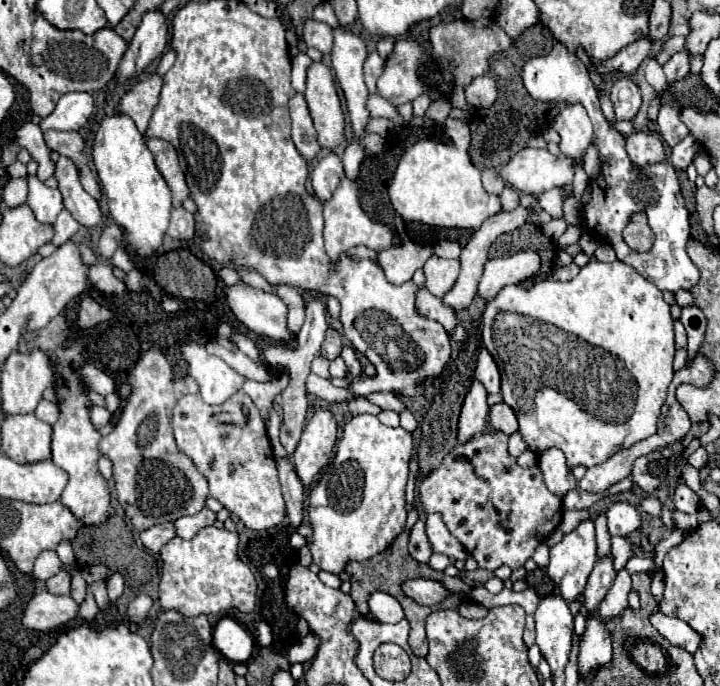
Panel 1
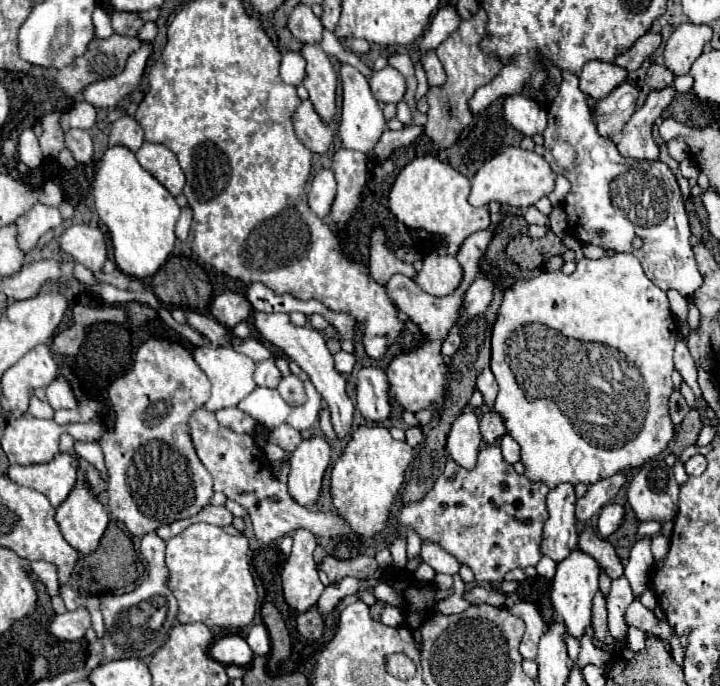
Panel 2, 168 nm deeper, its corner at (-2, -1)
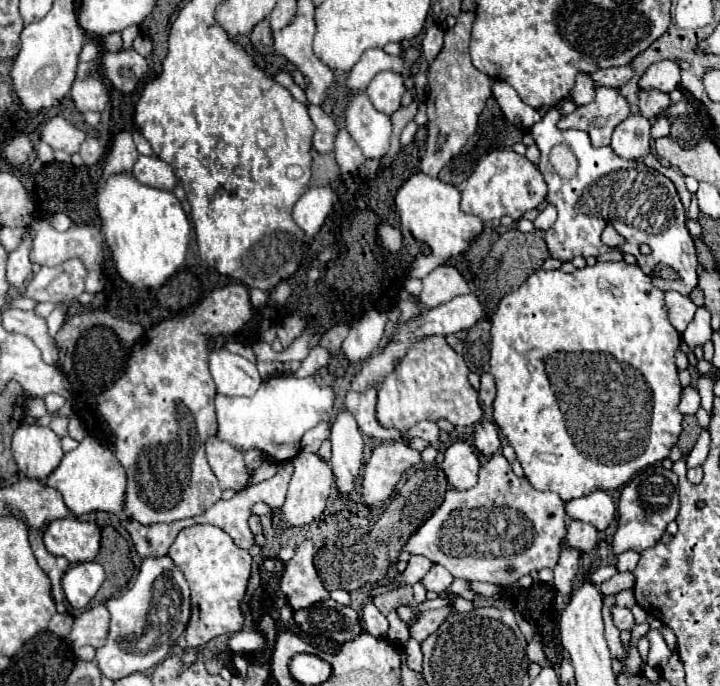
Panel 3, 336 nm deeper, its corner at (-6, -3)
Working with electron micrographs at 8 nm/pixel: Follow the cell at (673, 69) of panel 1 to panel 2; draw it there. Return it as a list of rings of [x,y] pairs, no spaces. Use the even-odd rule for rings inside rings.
[[[666,87],[666,91],[658,91],[658,95],[654,95],[652,91],[646,103],[640,109],[636,109],[636,113],[624,125],[622,139],[618,141],[618,151],[622,157],[658,159],[658,145],[652,139],[652,125],[670,105],[672,97],[674,97],[672,87]]]

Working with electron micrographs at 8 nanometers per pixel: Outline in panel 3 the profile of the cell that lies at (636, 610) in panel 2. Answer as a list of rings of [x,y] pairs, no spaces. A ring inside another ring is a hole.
[[[614,607],[612,611],[614,615],[614,625],[620,629],[620,631],[630,631],[636,623],[634,623],[634,615],[630,609],[622,609],[622,607]]]

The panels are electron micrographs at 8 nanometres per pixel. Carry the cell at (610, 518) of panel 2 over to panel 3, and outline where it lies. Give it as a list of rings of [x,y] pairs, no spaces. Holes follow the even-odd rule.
[[[594,491],[586,497],[572,499],[566,503],[566,515],[570,519],[578,521],[588,521],[592,523],[598,531],[604,531],[616,515],[616,507],[612,499],[604,491]]]

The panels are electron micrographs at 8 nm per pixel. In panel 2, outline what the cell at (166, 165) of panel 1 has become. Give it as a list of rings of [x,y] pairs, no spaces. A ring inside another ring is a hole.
[[[144,143],[136,151],[136,159],[174,197],[182,193],[182,187],[184,187],[186,179],[184,179],[184,173],[180,169],[180,165],[178,165],[176,155],[168,147],[162,147],[162,145],[156,145],[156,143]]]

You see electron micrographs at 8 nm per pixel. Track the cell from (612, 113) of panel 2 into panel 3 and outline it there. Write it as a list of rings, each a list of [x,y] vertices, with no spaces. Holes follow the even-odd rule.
[[[598,87],[592,103],[578,107],[574,113],[564,115],[558,121],[558,129],[584,129],[588,131],[592,145],[610,145],[612,133],[618,123],[630,115],[630,103],[620,93],[620,89]]]

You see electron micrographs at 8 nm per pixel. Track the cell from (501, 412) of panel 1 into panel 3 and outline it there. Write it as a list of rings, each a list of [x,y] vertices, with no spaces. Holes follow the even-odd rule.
[[[480,421],[474,429],[474,447],[482,453],[482,455],[492,455],[496,451],[500,451],[500,437],[498,437],[498,429],[494,423],[490,421]]]

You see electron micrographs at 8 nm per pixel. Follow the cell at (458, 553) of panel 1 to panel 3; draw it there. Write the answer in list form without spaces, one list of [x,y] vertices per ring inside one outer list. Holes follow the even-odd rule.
[[[434,563],[432,569],[430,569],[430,571],[424,575],[424,579],[422,579],[424,587],[426,587],[428,591],[436,591],[436,593],[442,593],[444,589],[448,589],[452,581],[454,581],[452,573],[450,573],[448,569],[444,569],[442,565],[438,565],[438,563]]]

